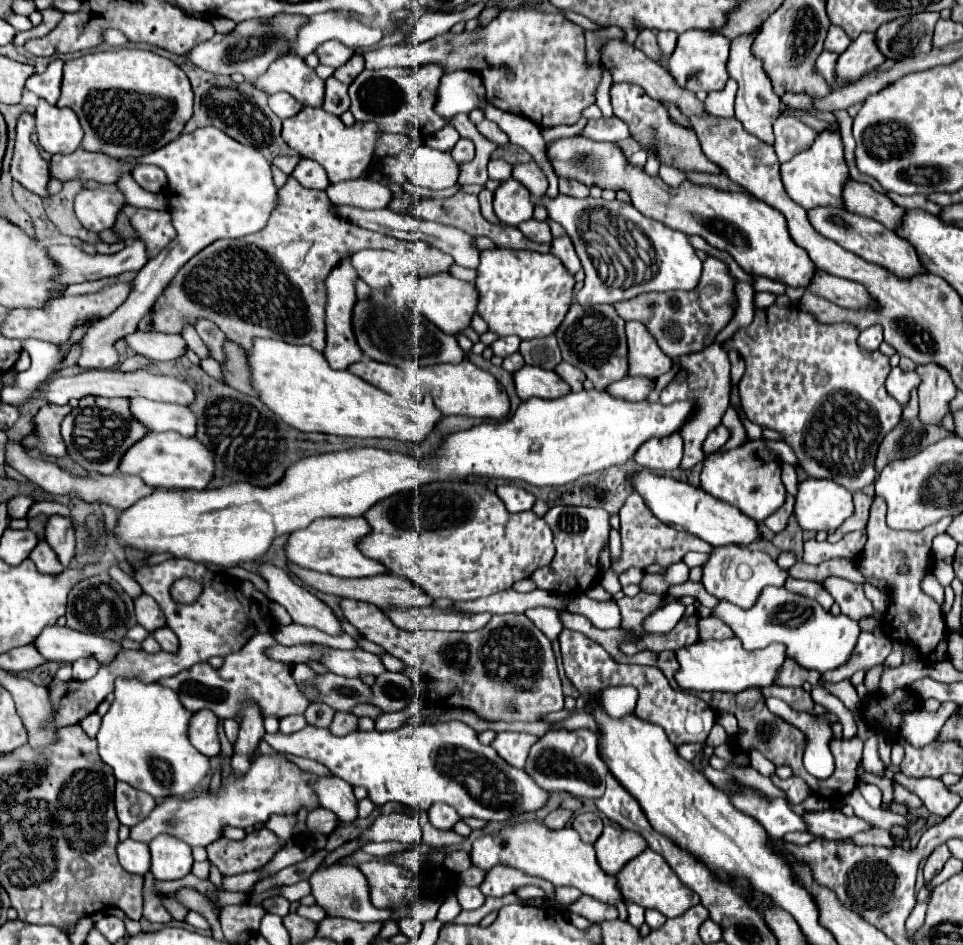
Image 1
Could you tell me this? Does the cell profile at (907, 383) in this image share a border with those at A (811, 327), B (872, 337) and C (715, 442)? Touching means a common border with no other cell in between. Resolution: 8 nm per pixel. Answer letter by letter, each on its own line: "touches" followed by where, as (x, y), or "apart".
A: touches (889, 393)
B: apart
C: apart

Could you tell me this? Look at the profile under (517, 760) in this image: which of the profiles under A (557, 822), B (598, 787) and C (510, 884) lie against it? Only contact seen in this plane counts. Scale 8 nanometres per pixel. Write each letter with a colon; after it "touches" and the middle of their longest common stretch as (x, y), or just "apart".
A: apart
B: touches (529, 751)
C: apart

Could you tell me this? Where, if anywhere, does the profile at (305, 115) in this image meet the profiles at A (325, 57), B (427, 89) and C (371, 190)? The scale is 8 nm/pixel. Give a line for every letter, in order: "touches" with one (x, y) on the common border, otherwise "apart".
A: apart
B: touches (372, 122)
C: touches (344, 181)

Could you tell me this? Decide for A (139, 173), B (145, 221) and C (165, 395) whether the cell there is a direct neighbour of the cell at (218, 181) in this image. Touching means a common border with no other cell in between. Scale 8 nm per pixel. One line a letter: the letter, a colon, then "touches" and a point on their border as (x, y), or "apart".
A: touches (161, 170)
B: touches (173, 237)
C: touches (97, 368)

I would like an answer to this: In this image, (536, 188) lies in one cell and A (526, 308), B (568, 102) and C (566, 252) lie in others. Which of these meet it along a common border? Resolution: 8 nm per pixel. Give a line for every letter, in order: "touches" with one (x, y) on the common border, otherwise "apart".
A: apart
B: apart
C: apart

